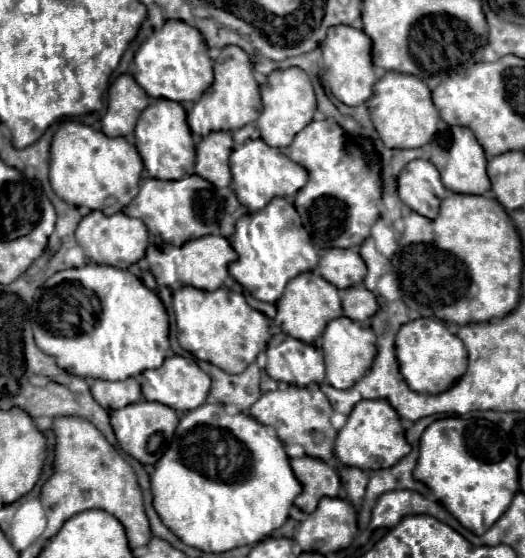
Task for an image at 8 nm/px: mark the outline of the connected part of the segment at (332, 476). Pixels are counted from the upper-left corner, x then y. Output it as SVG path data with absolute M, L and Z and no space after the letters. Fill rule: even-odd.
M308 455L292 459L290 463L294 469L294 475L302 483L302 493L294 501L296 507L300 507L306 513L312 513L318 507L318 501L322 497L338 497L340 477L334 467ZM296 467L312 467L312 469L296 469Z

